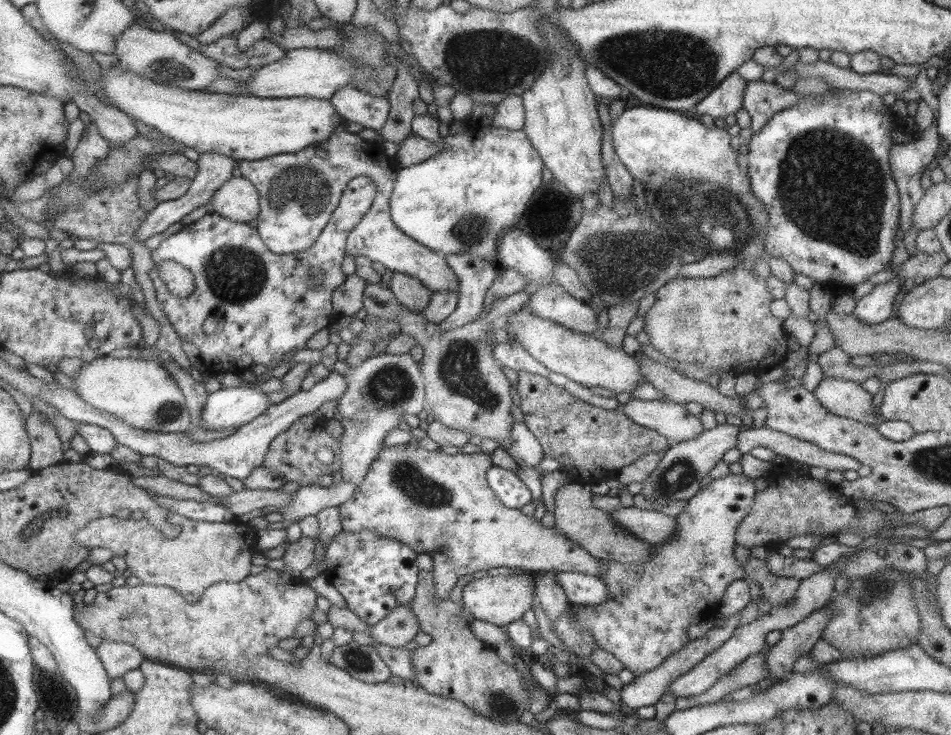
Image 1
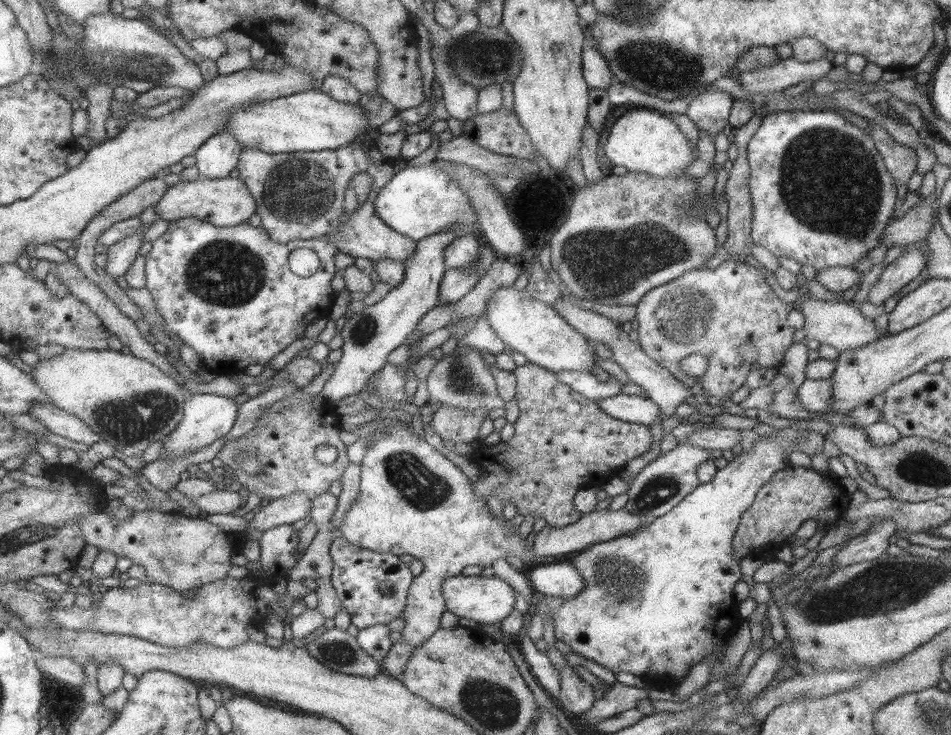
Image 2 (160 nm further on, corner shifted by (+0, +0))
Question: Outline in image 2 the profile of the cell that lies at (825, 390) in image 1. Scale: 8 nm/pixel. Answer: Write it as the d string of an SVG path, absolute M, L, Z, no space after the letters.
M805 378L796 390L796 402L802 409L812 413L825 412L832 403L830 378L811 380Z

